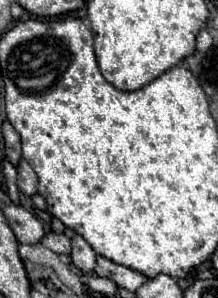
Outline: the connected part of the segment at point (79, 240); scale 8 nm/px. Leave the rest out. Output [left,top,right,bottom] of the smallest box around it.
[71,234,95,272]

